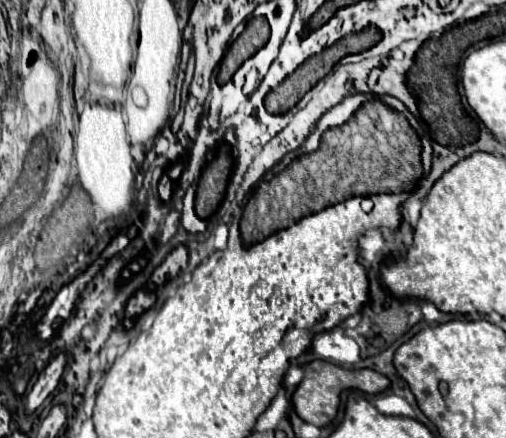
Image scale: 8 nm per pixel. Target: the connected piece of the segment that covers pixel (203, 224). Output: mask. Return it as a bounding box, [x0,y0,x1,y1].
[181,183,208,235]

